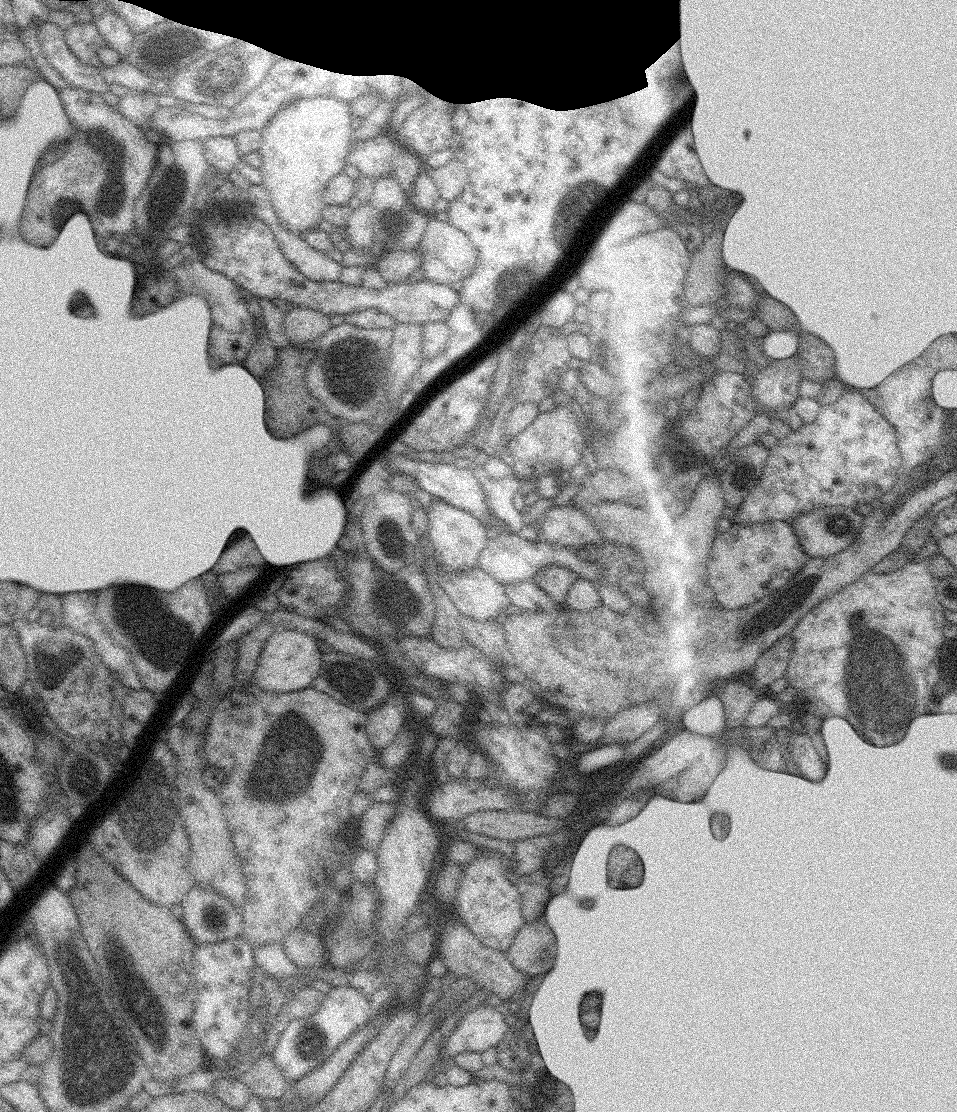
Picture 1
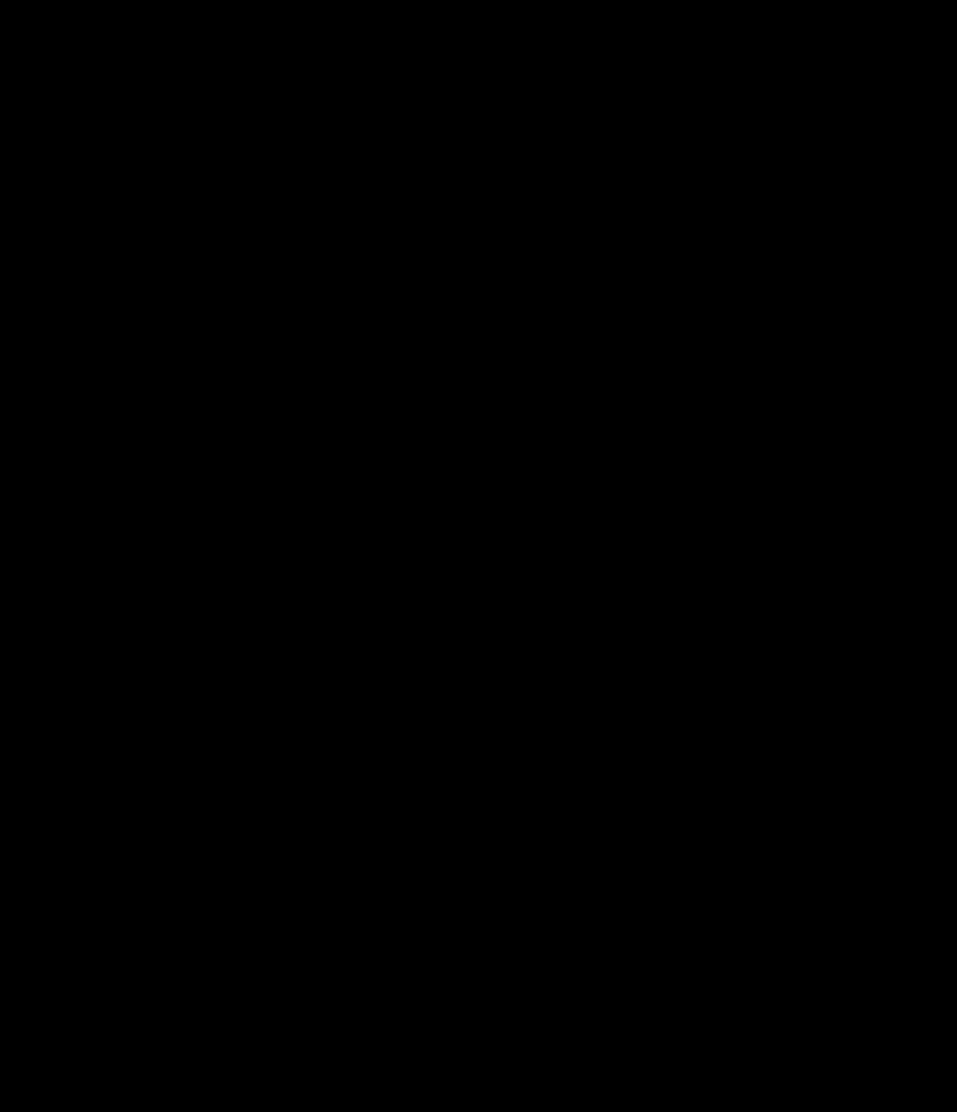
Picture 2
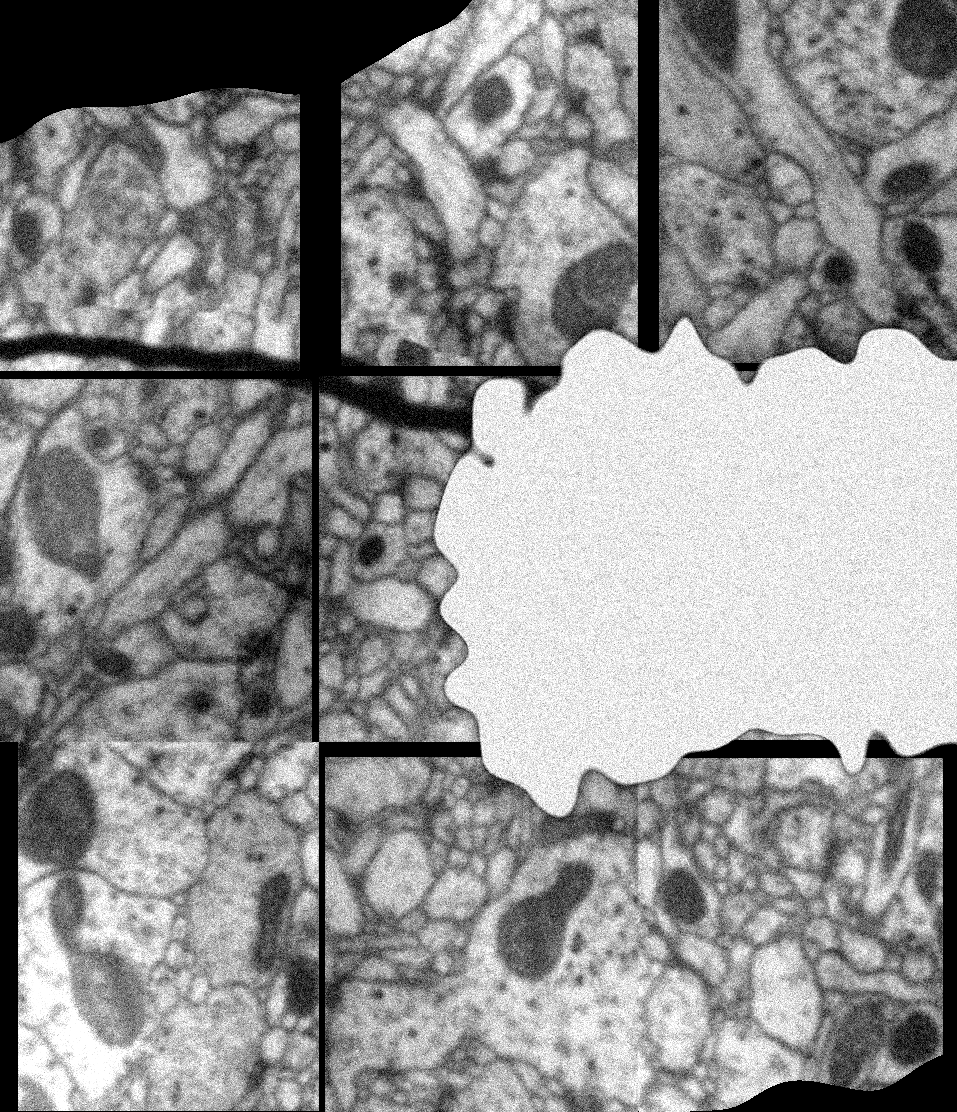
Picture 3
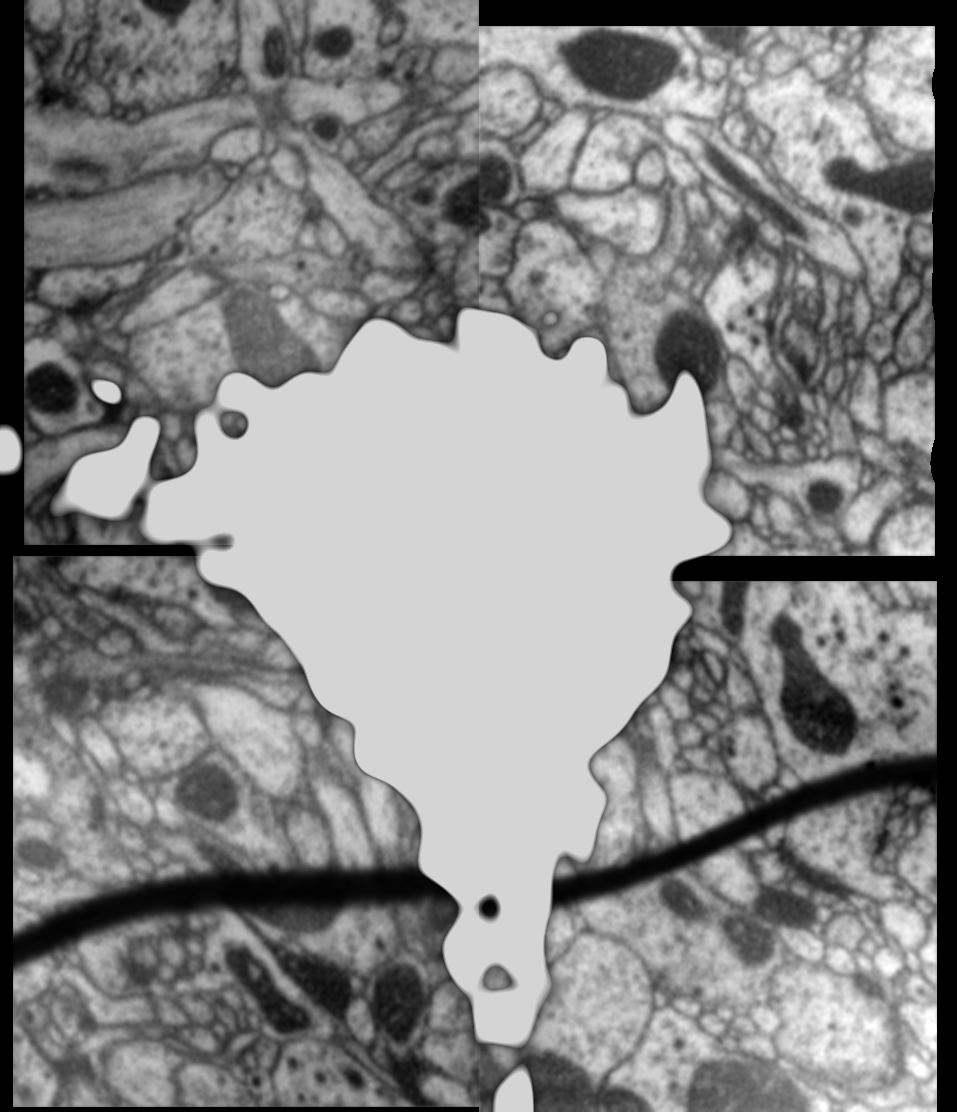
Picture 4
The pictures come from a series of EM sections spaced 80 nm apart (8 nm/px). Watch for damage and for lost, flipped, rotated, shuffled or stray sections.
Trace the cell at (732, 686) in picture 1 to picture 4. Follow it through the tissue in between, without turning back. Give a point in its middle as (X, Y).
(310, 836)

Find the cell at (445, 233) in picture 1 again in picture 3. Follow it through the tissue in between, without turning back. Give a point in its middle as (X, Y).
(639, 866)

